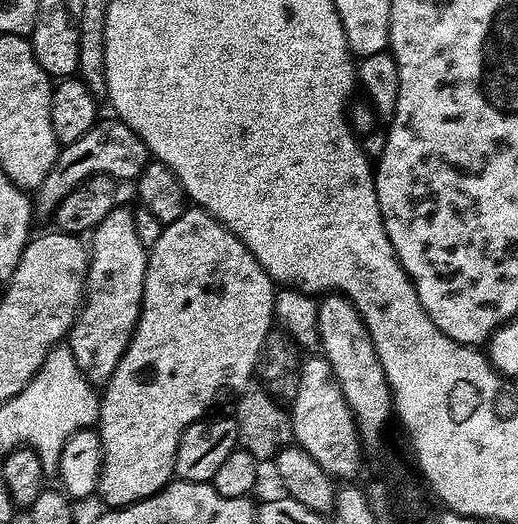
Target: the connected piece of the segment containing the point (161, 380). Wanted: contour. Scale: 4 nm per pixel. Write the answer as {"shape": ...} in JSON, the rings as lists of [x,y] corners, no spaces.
{"shape":[[[188,207],[180,219],[163,228],[160,239],[156,239],[154,245],[149,246],[146,259],[146,274],[144,275],[144,295],[138,322],[134,328],[132,339],[120,359],[116,363],[116,371],[108,378],[100,393],[98,402],[98,423],[96,432],[98,441],[102,445],[102,474],[98,477],[97,496],[102,496],[107,501],[107,506],[121,507],[123,505],[134,505],[137,501],[143,501],[145,497],[151,497],[174,477],[174,460],[176,459],[176,447],[182,438],[182,432],[187,429],[193,421],[201,421],[207,416],[206,408],[218,397],[222,388],[241,390],[251,384],[256,373],[258,356],[262,350],[264,339],[272,331],[276,318],[274,315],[274,295],[276,292],[275,282],[264,271],[264,267],[244,247],[244,243],[236,234],[221,225],[213,215],[204,209]]]}

